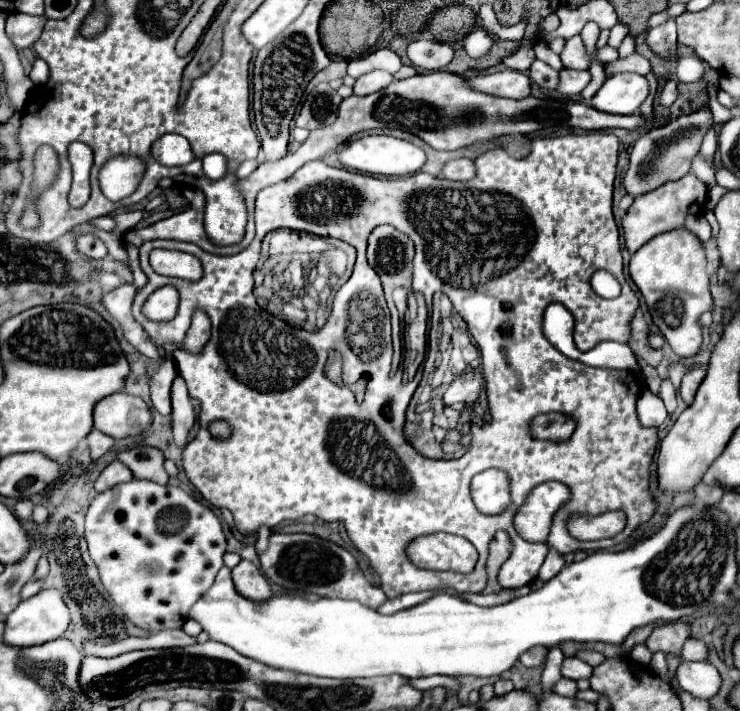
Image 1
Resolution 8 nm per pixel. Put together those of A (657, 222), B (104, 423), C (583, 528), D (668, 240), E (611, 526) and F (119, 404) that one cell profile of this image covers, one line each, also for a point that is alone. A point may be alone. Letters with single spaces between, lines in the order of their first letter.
A
B F
C E
D

